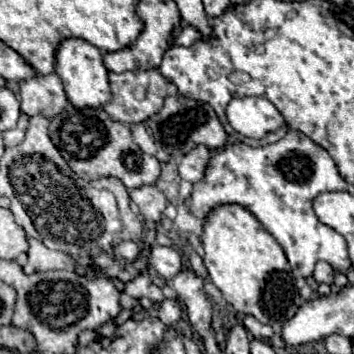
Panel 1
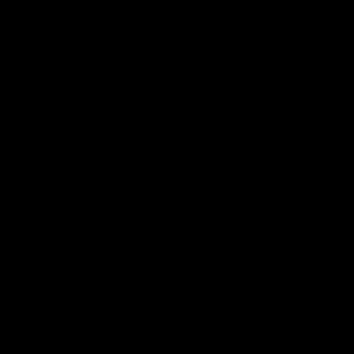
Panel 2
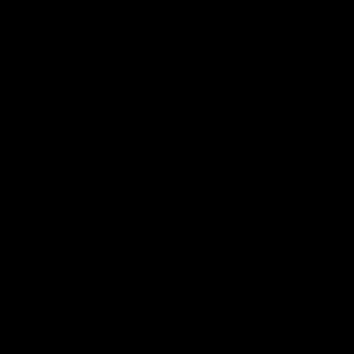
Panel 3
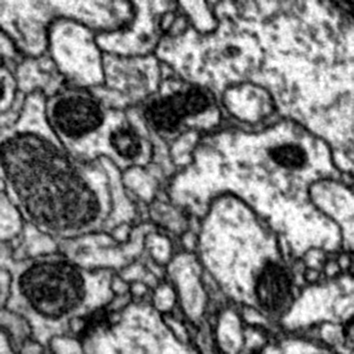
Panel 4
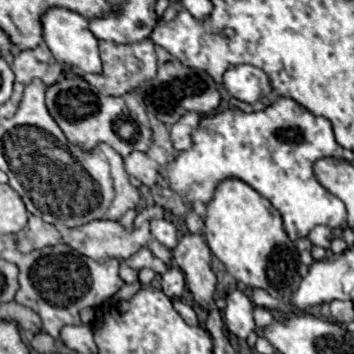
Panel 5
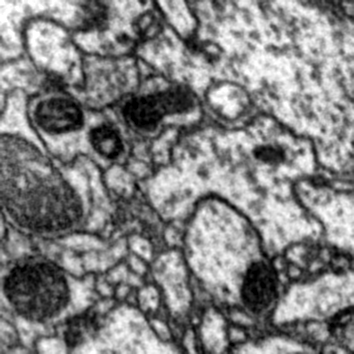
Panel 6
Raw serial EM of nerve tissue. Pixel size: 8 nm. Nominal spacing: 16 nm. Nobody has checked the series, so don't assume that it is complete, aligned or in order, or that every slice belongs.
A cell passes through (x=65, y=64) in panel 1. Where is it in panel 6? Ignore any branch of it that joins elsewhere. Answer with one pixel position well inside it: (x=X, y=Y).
(x=50, y=46)

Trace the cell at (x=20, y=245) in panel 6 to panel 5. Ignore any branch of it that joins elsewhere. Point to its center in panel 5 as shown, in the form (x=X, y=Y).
(x=40, y=235)

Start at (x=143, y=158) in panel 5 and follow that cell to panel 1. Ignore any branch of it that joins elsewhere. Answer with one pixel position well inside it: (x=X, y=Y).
(x=151, y=202)

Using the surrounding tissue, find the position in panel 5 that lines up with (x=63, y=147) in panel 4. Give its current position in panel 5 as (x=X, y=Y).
(x=64, y=137)

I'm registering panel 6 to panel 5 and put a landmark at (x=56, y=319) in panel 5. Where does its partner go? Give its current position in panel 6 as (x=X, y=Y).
(x=31, y=331)

